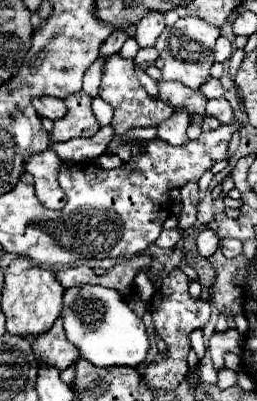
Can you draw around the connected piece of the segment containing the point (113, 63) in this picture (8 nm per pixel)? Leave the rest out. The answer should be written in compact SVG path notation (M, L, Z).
M110 55L108 61L106 61L106 65L104 65L104 75L102 75L102 85L100 85L100 97L108 105L112 105L112 109L114 109L114 119L110 123L112 129L114 129L114 135L112 135L112 141L108 143L108 149L106 149L108 155L114 155L114 151L120 145L128 143L124 137L126 137L126 133L130 129L156 127L156 125L160 125L162 121L166 121L166 119L170 119L174 115L174 109L170 105L166 105L158 97L150 97L146 93L146 89L142 87L142 83L138 81L138 77L134 73L132 59L122 59L120 55Z

